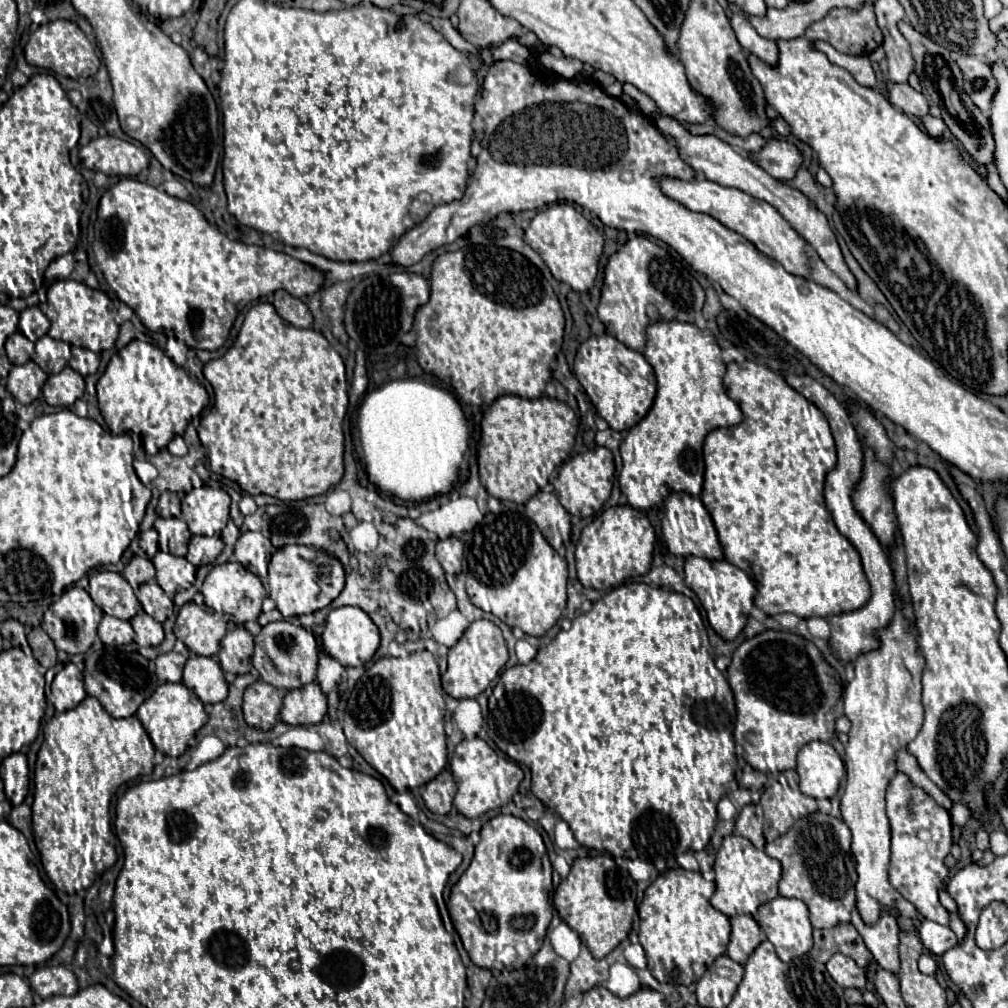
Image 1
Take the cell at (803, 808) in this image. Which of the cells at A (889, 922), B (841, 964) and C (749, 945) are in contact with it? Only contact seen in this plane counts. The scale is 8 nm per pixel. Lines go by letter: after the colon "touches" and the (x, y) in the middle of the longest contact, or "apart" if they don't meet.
A: apart
B: apart
C: apart

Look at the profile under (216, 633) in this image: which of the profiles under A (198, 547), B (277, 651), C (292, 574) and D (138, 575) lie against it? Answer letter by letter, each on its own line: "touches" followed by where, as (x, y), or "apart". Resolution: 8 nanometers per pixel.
A: apart
B: apart
C: apart
D: apart

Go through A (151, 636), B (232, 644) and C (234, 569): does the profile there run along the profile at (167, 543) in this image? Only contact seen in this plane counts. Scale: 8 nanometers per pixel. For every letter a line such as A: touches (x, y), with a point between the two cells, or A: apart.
A: apart
B: apart
C: apart

